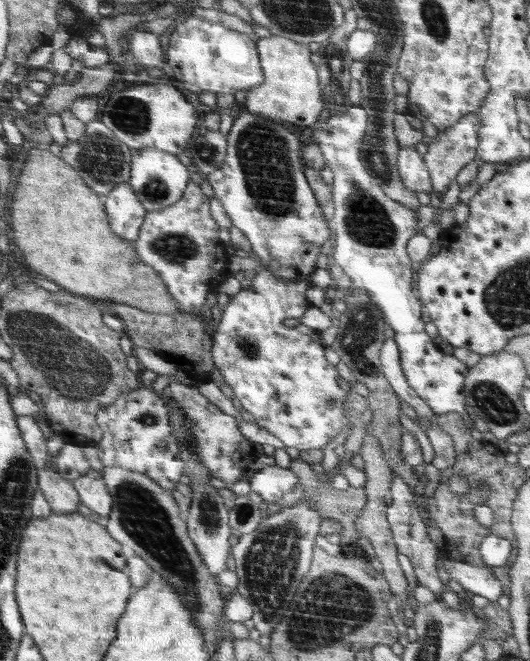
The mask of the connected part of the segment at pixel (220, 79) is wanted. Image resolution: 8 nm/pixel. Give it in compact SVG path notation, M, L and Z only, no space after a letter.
M189 15L177 21L169 32L169 46L165 54L167 63L172 67L174 81L196 84L214 95L220 92L235 94L238 90L248 91L263 84L265 76L258 46L250 39L251 35L231 30L221 22Z

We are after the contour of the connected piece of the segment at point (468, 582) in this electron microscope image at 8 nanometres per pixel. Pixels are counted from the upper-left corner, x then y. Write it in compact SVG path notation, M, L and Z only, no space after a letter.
M442 553L442 556L447 557L447 561L444 564L440 563L440 566L444 566L450 578L457 580L464 590L486 597L492 602L503 595L498 578L492 574L488 566L478 568L476 565L449 558L445 553Z

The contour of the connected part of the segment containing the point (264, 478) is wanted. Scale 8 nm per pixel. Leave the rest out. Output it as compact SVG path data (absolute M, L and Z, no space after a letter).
M276 464L260 469L248 480L251 491L256 492L269 504L282 498L283 494L290 493L295 484L299 482L295 472L292 472L289 468L280 468Z

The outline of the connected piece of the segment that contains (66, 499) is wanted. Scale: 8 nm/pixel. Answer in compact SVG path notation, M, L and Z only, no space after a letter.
M43 467L39 476L40 488L56 513L66 514L80 511L83 498L74 482L64 478L58 471Z

